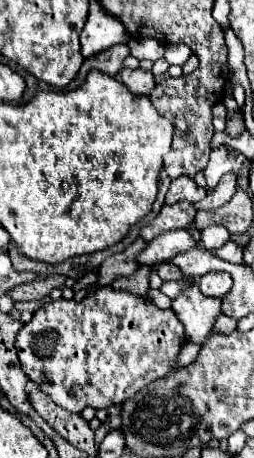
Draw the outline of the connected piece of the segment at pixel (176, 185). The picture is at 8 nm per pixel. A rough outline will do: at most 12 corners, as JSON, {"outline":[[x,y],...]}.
{"outline":[[177,177],[169,185],[165,205],[195,203],[205,197],[191,177]]}

